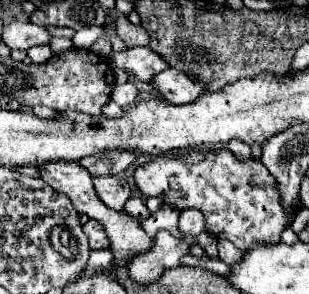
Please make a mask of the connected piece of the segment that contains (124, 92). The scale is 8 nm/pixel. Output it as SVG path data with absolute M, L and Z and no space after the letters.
M125 82L121 86L115 86L115 90L111 94L111 100L115 104L119 104L121 108L127 108L129 104L133 104L137 100L137 86L133 82Z

